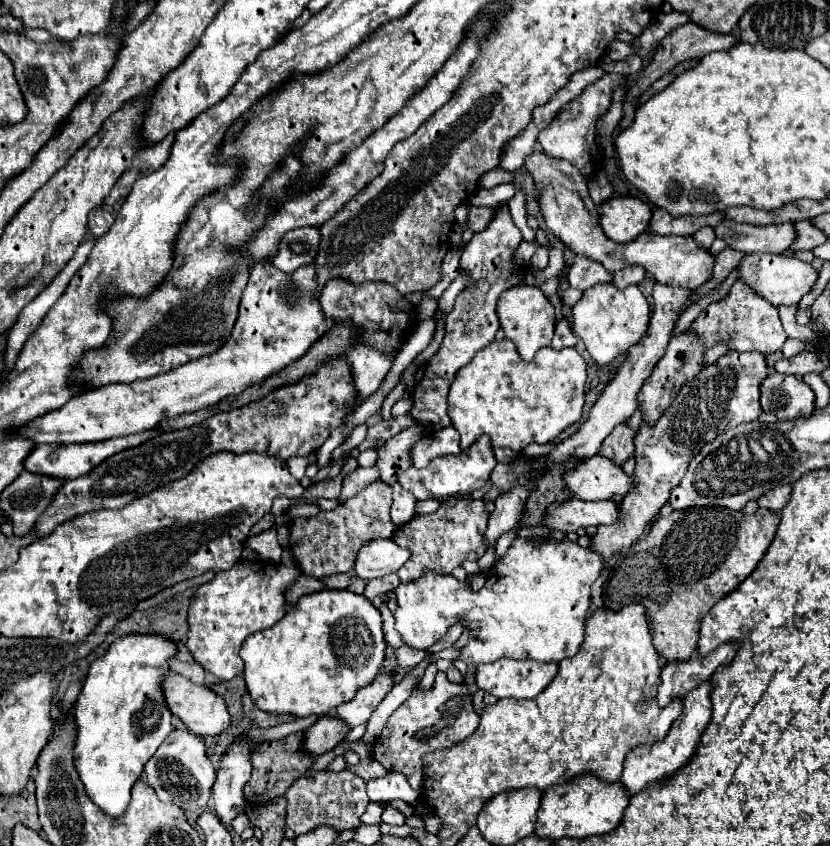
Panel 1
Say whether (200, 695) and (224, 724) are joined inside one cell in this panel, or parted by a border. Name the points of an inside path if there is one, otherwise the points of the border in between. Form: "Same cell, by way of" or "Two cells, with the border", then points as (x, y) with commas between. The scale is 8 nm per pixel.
Same cell, by way of (216, 724)

